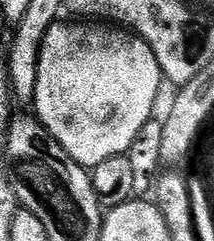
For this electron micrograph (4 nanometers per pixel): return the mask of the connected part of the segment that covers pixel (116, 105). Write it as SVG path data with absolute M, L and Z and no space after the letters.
M56 23L47 30L38 55L38 72L36 74L36 84L33 86L33 88L35 87L34 101L38 104L38 117L42 120L41 128L49 133L64 151L68 151L68 155L72 155L72 159L76 159L78 165L93 167L103 165L106 161L113 160L114 157L129 154L137 146L146 126L151 124L153 117L150 116L153 115L154 108L158 105L158 92L161 91L162 85L164 86L164 78L162 68L152 51L152 47L141 37L129 31L119 31L114 27L93 29L90 26L93 24L78 24L82 25L57 25Z

